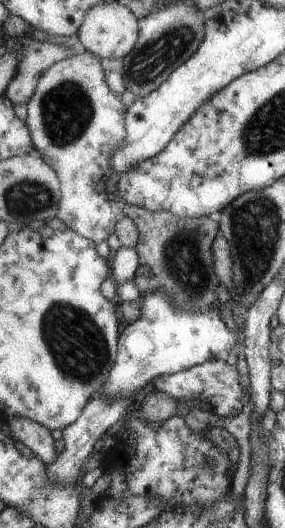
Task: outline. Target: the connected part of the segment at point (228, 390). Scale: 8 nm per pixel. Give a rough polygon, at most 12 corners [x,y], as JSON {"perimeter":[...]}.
{"perimeter":[[221,357],[158,377],[176,415],[232,418],[251,402],[242,363]]}

